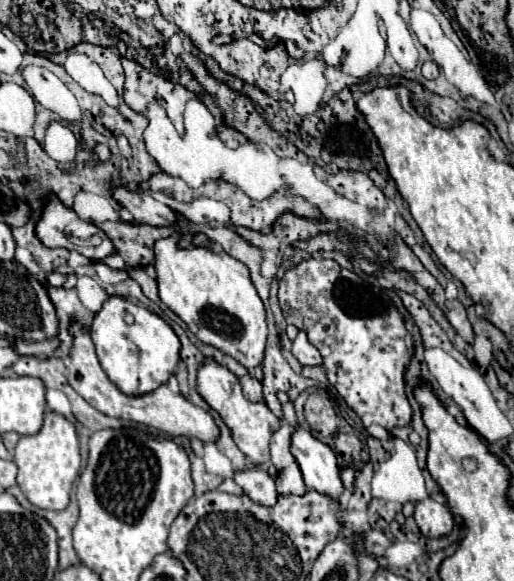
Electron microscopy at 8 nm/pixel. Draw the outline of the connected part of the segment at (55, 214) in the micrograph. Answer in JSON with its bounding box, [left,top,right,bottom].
[34,193,114,259]

